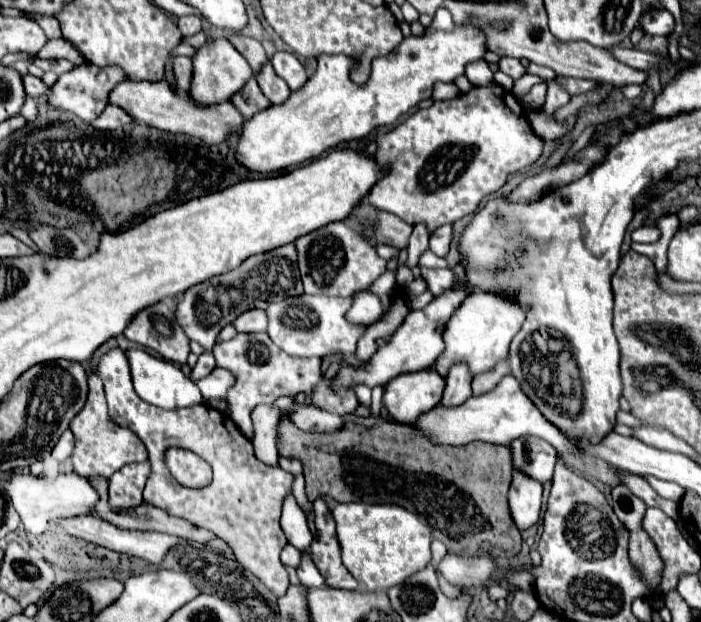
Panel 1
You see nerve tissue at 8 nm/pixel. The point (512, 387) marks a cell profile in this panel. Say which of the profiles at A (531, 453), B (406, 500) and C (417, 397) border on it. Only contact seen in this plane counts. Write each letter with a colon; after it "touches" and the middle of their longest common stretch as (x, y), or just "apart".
A: touches (538, 438)
B: touches (455, 445)
C: touches (422, 413)

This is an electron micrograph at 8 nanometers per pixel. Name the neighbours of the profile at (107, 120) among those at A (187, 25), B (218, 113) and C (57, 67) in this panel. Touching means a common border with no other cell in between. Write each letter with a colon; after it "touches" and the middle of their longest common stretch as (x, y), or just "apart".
A: apart
B: touches (123, 109)
C: apart

